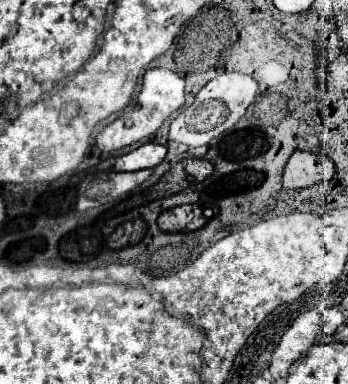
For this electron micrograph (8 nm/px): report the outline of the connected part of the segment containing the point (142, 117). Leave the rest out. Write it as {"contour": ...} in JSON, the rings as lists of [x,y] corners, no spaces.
{"contour":[[[149,69],[143,77],[143,87],[141,87],[137,103],[139,103],[139,107],[135,111],[123,113],[121,117],[117,117],[113,123],[109,123],[97,135],[97,147],[101,151],[115,151],[115,149],[127,147],[131,143],[137,143],[143,137],[153,135],[163,125],[163,121],[171,117],[171,113],[175,113],[179,107],[183,107],[183,103],[185,103],[185,81],[169,69]]]}

